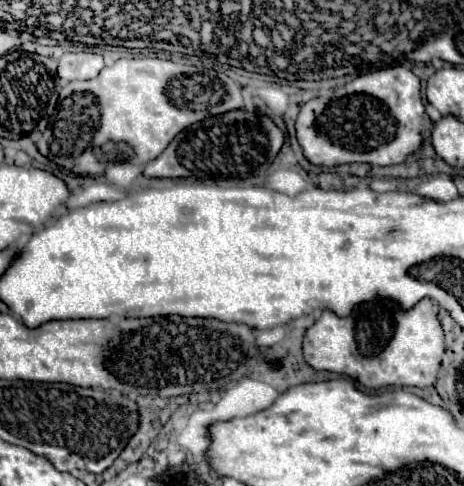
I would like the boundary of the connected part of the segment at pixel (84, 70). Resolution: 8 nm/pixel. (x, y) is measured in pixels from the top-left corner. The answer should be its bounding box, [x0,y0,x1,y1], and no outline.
[58,52,104,80]

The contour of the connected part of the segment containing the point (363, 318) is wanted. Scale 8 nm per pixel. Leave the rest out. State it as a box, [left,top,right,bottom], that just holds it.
[304,298,444,390]

